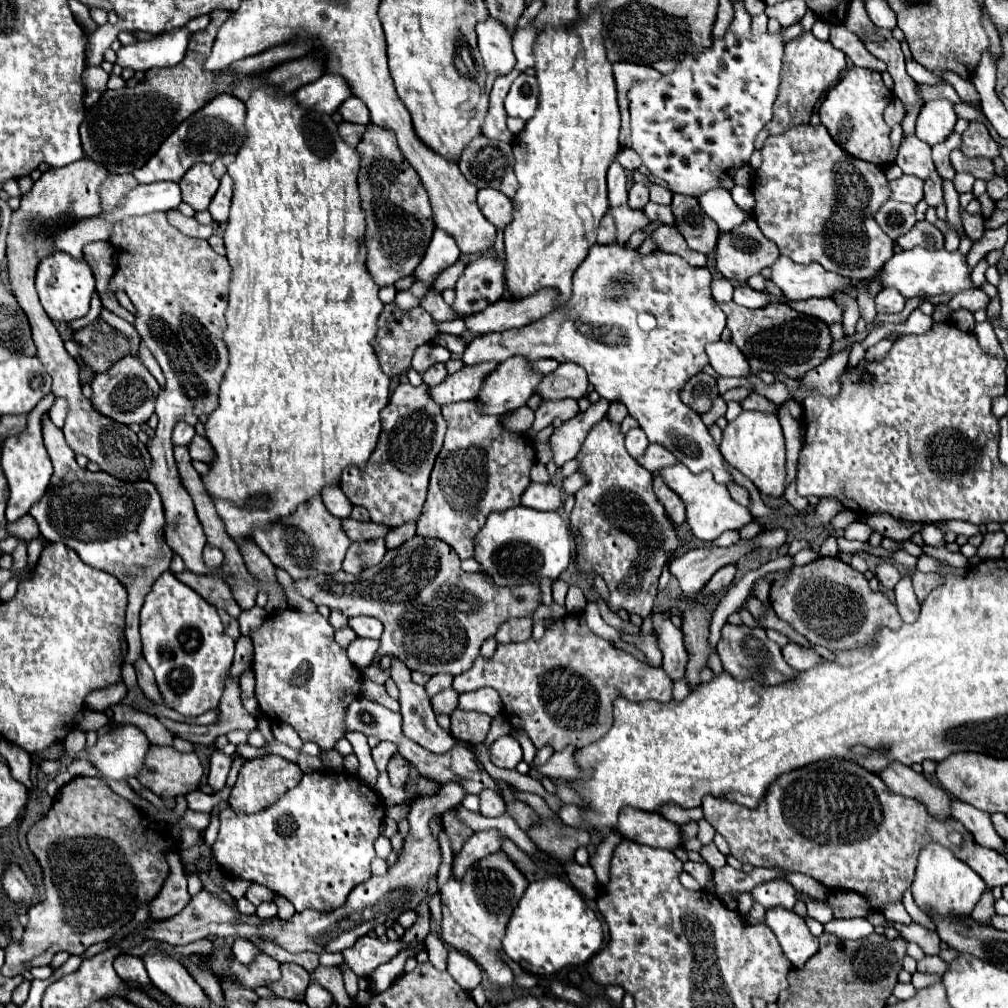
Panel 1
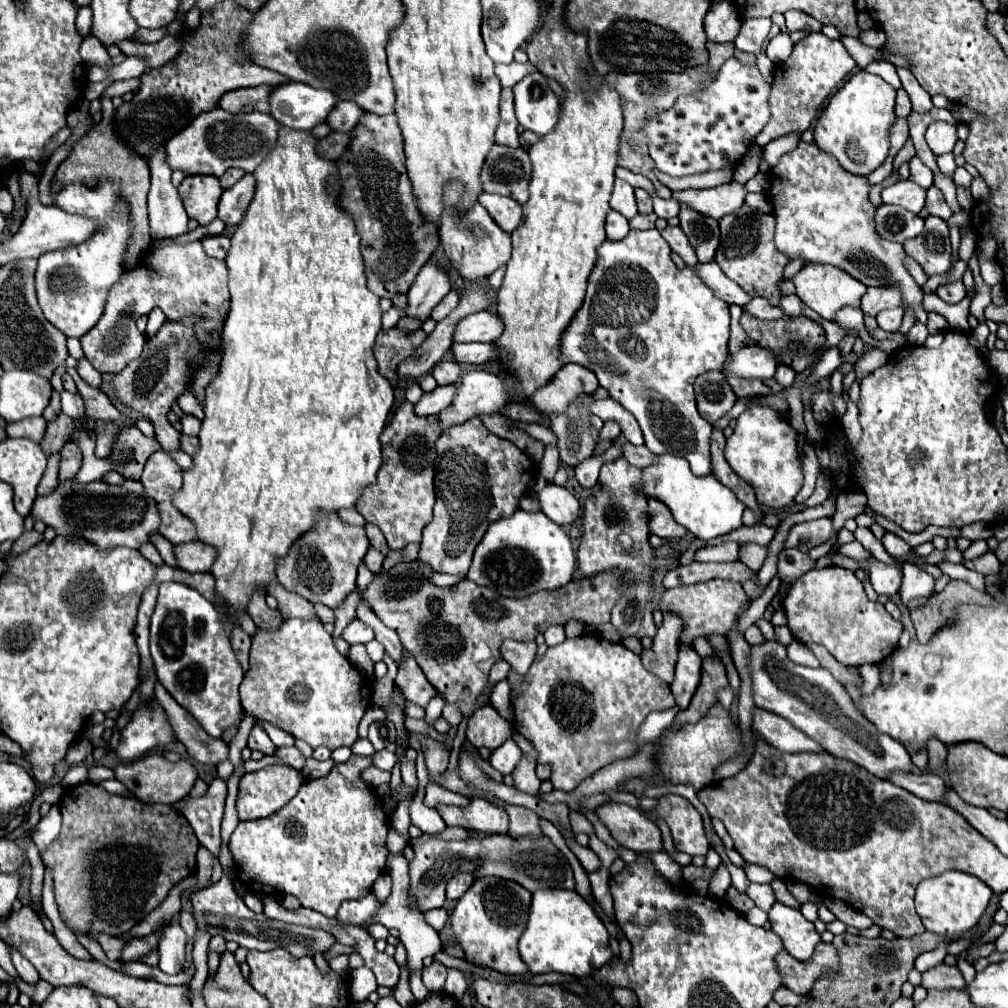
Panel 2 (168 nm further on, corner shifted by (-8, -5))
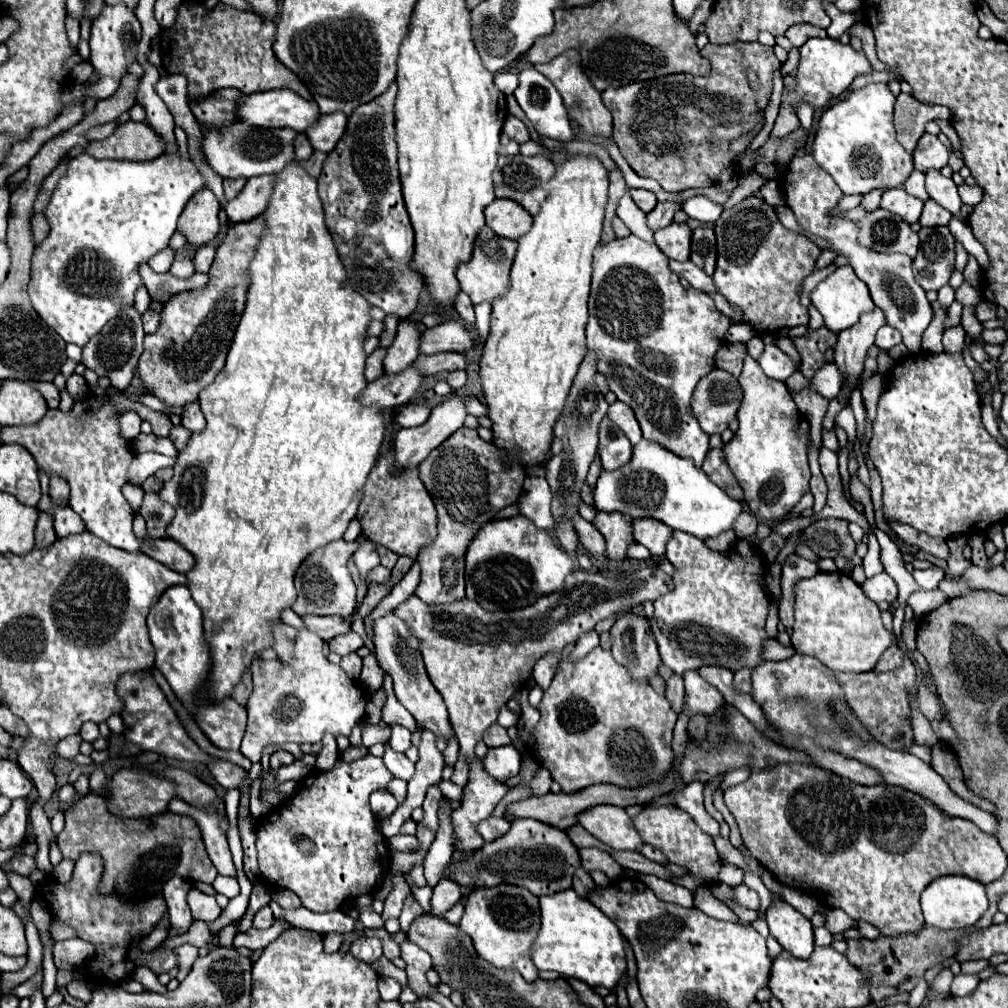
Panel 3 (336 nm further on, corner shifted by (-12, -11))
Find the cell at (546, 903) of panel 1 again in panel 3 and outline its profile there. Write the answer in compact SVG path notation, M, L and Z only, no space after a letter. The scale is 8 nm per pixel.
M563 890L549 896L539 898L541 906L541 930L537 940L531 946L531 960L537 966L537 970L555 970L561 976L577 978L589 986L605 986L615 988L623 970L625 970L625 950L623 950L623 936L619 928L589 900L583 900L575 894L575 890Z

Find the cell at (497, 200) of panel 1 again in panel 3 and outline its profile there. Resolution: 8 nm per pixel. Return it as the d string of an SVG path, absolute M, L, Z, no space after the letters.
M507 198L493 200L485 208L485 220L487 220L487 226L497 236L503 236L509 240L517 240L519 236L523 236L533 222L531 214L521 204Z

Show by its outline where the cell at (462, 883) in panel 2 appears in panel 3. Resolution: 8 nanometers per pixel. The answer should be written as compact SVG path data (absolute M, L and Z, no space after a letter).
M441 880L435 888L433 888L433 898L431 898L431 906L433 906L433 914L441 916L443 912L447 912L449 908L453 908L459 900L463 898L461 888L451 882L451 880Z

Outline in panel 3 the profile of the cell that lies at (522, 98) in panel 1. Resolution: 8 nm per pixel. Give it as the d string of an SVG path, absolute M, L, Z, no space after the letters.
M527 66L519 72L519 86L515 90L515 98L539 136L559 142L573 140L569 116L559 92L533 66Z

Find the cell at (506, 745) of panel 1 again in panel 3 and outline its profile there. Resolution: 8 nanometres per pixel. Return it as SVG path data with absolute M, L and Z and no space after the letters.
M513 744L489 748L489 754L483 758L483 768L499 782L517 776L519 766L521 766L521 754Z

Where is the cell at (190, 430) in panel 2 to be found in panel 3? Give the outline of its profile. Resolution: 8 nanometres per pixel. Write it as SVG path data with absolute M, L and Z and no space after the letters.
M197 402L185 406L185 412L183 412L181 420L183 420L181 424L183 424L189 432L203 432L203 428L205 428L205 418L203 418Z

